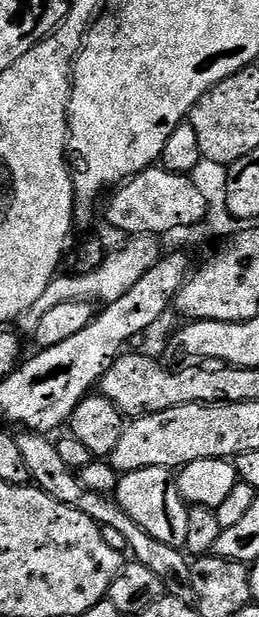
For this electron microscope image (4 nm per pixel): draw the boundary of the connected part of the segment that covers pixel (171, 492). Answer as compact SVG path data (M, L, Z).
M169 468L138 469L121 474L114 498L119 507L126 509L126 513L130 513L130 517L134 517L134 521L138 521L138 525L142 525L146 533L150 533L150 537L171 547L184 548L190 507L178 493L178 485Z

